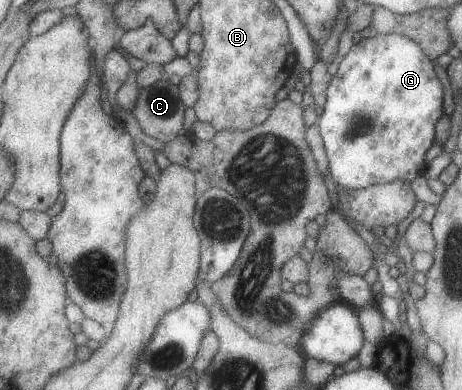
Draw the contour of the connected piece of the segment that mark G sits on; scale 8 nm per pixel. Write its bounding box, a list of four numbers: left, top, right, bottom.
[317,33,444,190]

